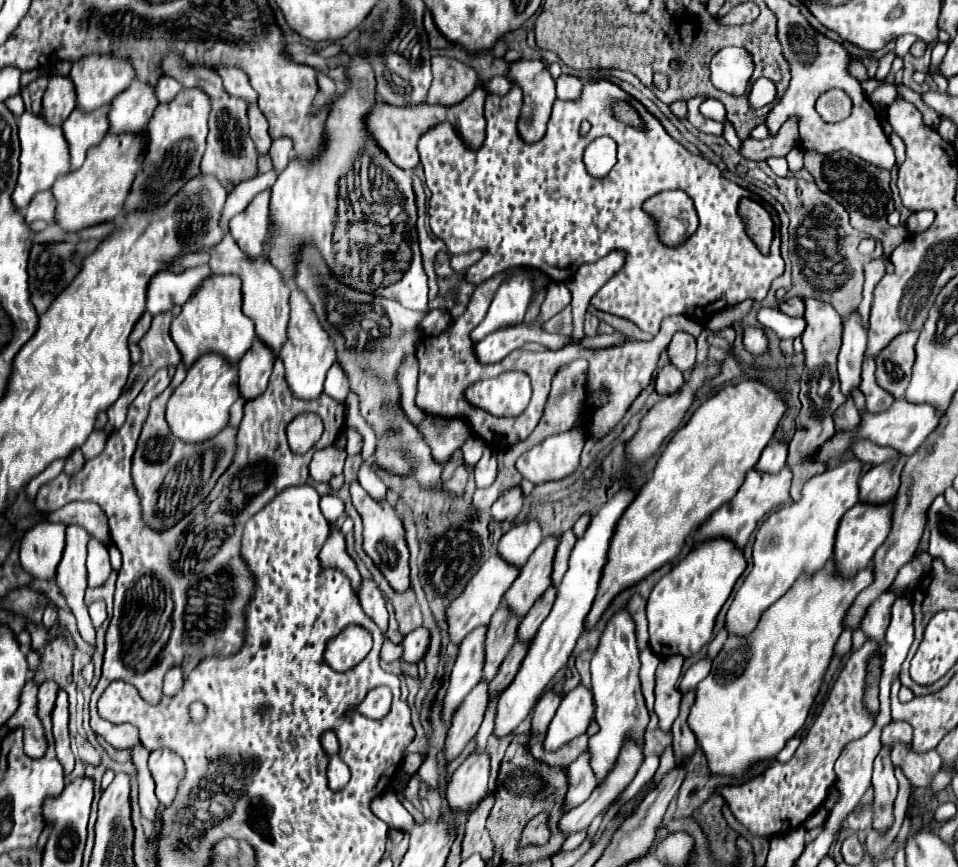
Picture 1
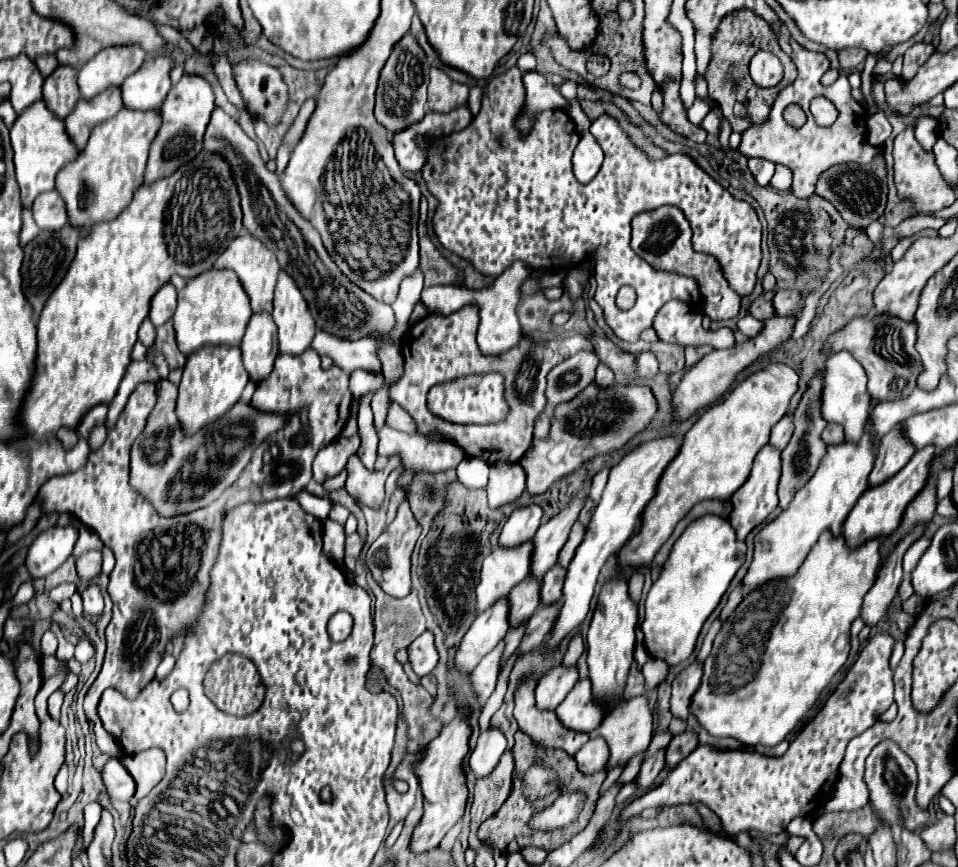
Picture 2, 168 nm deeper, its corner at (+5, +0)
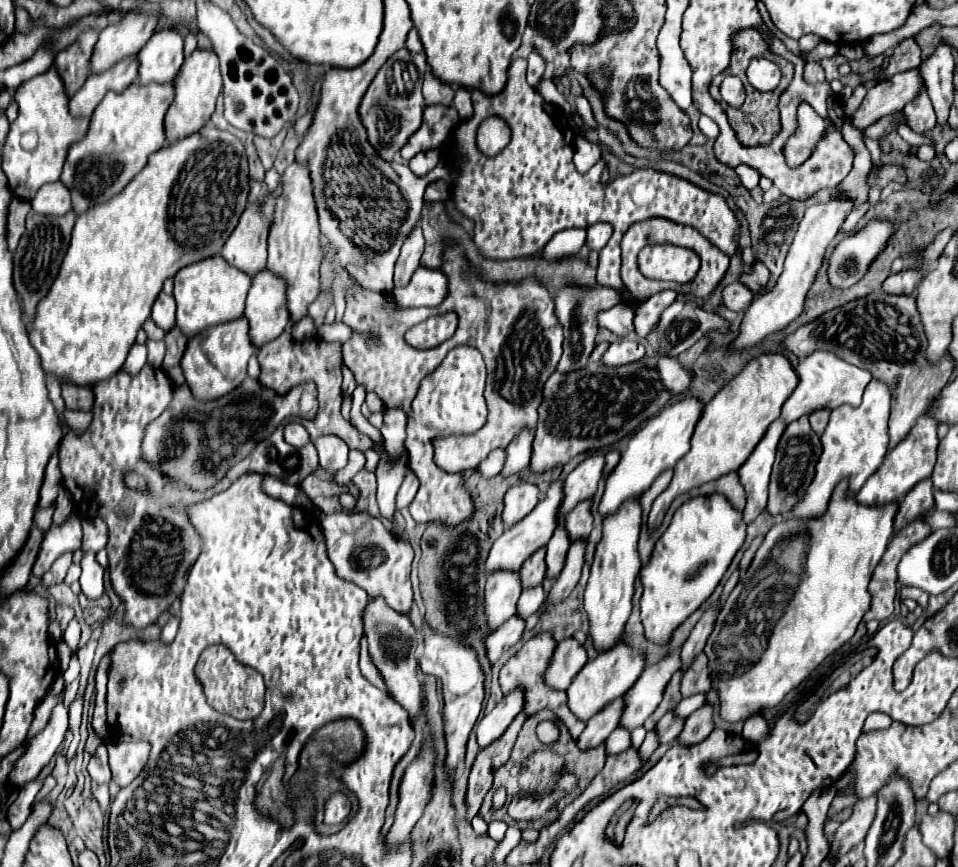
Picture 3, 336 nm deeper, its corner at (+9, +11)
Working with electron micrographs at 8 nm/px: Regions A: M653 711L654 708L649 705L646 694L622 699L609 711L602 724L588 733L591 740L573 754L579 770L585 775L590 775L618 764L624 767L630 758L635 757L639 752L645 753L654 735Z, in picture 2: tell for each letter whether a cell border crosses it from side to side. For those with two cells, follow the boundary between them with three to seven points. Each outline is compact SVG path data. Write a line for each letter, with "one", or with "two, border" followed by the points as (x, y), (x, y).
A: two, border (591, 739), (599, 735), (607, 744), (609, 755), (606, 765), (608, 767)

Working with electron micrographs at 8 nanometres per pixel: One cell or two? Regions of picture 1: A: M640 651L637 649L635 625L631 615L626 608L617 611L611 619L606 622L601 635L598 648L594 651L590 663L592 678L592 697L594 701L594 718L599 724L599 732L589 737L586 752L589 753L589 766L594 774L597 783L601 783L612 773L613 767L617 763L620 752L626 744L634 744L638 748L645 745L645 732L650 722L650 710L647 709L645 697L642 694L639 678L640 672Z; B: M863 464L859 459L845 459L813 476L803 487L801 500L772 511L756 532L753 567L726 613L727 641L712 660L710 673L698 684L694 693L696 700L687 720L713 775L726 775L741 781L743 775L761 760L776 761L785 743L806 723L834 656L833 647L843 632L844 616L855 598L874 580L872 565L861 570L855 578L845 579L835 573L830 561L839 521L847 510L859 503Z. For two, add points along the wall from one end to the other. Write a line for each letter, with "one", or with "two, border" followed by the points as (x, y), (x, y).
A: one
B: two, border (829, 561), (813, 574), (802, 574), (760, 614), (753, 629), (745, 636), (728, 637)

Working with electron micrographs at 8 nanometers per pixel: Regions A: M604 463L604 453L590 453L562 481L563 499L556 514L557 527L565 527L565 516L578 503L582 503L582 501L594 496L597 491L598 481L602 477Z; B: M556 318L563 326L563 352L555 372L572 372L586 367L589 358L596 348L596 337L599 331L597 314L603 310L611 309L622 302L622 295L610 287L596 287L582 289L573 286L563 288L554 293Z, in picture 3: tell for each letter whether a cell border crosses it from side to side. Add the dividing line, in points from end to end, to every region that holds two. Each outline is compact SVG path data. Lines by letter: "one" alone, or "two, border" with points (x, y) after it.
A: one
B: one

